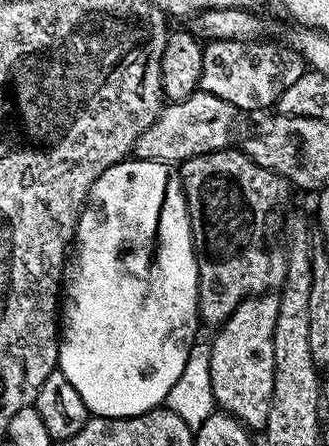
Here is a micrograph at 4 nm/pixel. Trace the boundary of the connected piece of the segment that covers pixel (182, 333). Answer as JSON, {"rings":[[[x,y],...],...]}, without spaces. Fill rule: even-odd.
{"rings":[[[128,157],[122,163],[115,163],[109,169],[105,169],[105,173],[101,173],[101,177],[95,179],[91,192],[87,194],[87,202],[83,204],[83,212],[79,215],[73,243],[73,262],[70,264],[69,278],[65,283],[66,302],[61,307],[58,370],[63,372],[69,385],[73,385],[77,393],[81,393],[81,401],[85,401],[88,412],[92,416],[104,419],[127,419],[130,415],[143,415],[146,411],[154,411],[166,400],[169,389],[177,385],[177,377],[181,377],[181,369],[185,369],[191,344],[197,339],[195,326],[200,326],[201,323],[195,242],[191,240],[191,218],[187,212],[187,198],[183,192],[183,181],[179,178],[178,170],[169,163],[134,157]]]}

